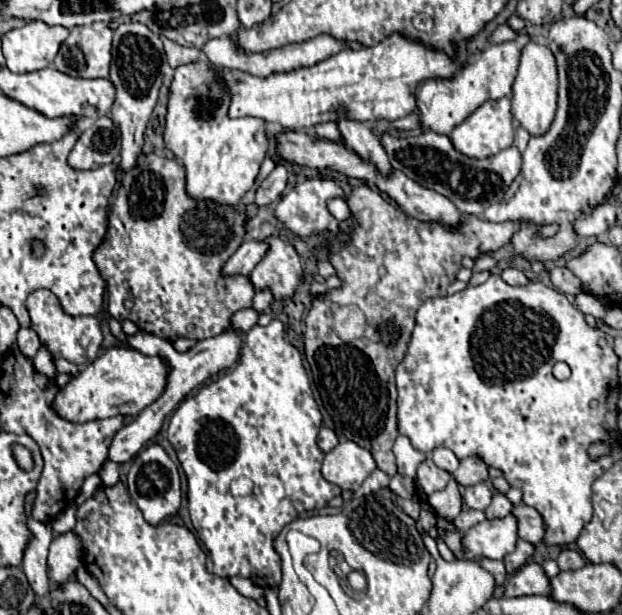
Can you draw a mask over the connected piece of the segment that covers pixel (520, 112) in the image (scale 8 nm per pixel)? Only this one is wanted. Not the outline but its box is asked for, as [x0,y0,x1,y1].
[512,42,558,136]

